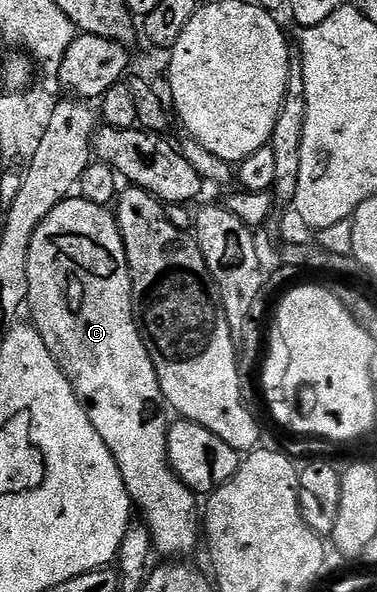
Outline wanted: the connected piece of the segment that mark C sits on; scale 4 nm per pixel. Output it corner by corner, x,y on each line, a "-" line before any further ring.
68,197
41,221
29,245
29,293
25,307
28,312
31,310
30,322
41,341
45,341
45,349
53,353
77,401
81,401
85,413
89,413
93,429
97,429
101,441
109,445
109,453
113,453
113,461
121,471
134,510
143,514
142,522
151,534
154,550
167,555
163,557
187,557
201,543
197,507
195,511
197,495
175,476
167,460
168,412
153,361
135,323
125,245
119,224
108,208
93,205
82,197

